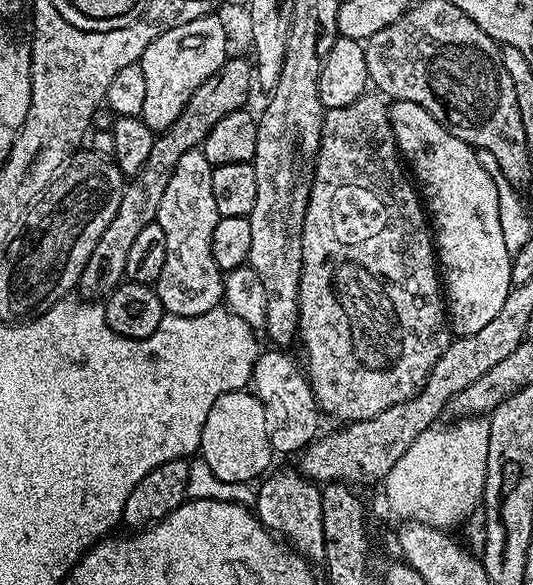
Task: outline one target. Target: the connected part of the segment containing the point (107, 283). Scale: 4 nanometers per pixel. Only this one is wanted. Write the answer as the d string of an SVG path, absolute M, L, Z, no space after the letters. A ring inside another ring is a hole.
M230 57L214 73L214 77L206 77L198 89L194 89L194 97L186 101L186 109L178 113L178 121L165 131L156 135L154 146L150 149L146 165L138 174L127 180L122 201L118 201L118 213L114 213L114 221L106 225L102 237L94 245L94 253L90 253L90 261L86 261L86 269L82 269L78 284L79 294L84 297L100 297L111 293L125 282L126 256L134 246L134 241L146 225L156 221L158 205L162 205L162 193L166 193L166 185L170 185L170 177L174 177L174 168L185 153L197 150L203 144L205 137L226 117L226 113L243 111L249 106L248 94L254 91L254 67L244 59Z

